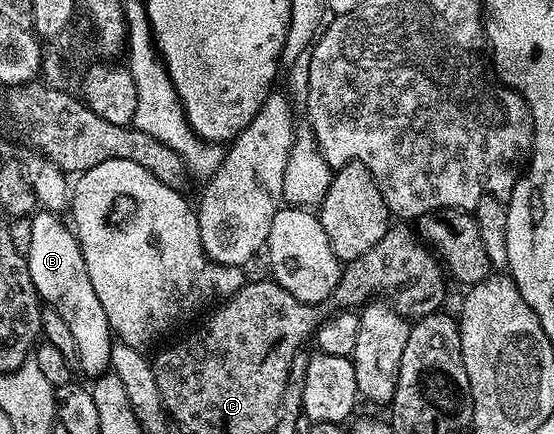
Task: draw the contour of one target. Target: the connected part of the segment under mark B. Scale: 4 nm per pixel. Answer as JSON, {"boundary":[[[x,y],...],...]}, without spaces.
{"boundary":[[[39,210],[31,217],[31,244],[26,254],[28,272],[31,275],[31,282],[35,284],[37,297],[44,305],[52,308],[61,319],[64,320],[72,337],[74,337],[79,354],[78,367],[88,375],[89,378],[97,377],[106,373],[110,367],[110,350],[113,347],[114,339],[110,328],[110,322],[107,320],[107,314],[95,293],[95,288],[91,285],[90,277],[87,275],[86,262],[83,260],[81,245],[76,238],[76,233],[52,211]]]}

